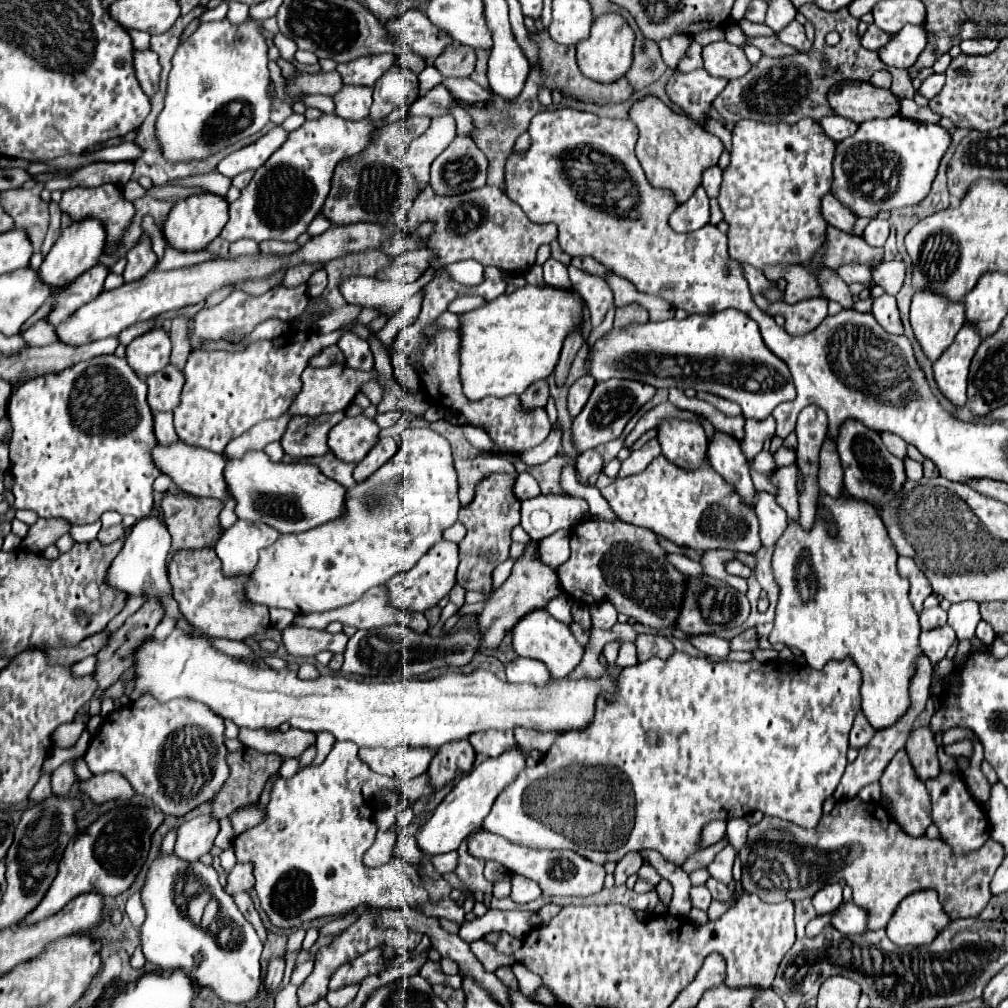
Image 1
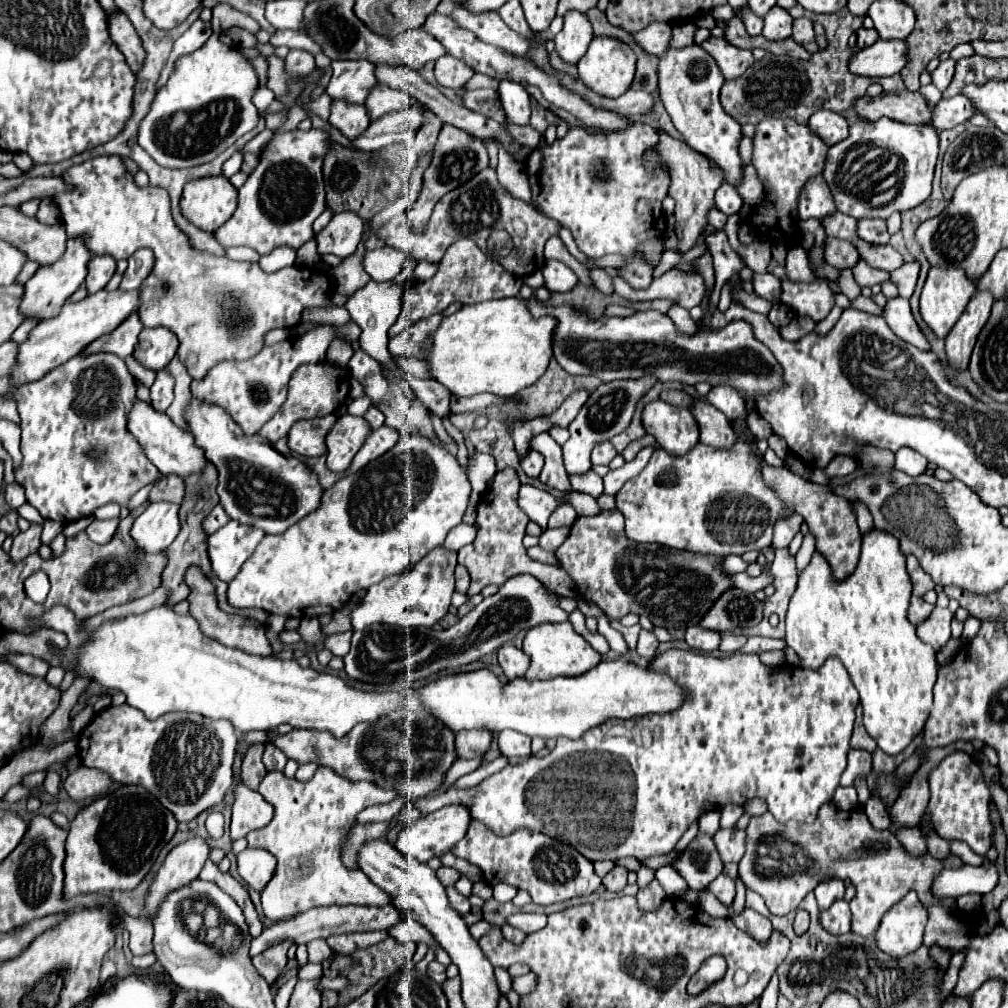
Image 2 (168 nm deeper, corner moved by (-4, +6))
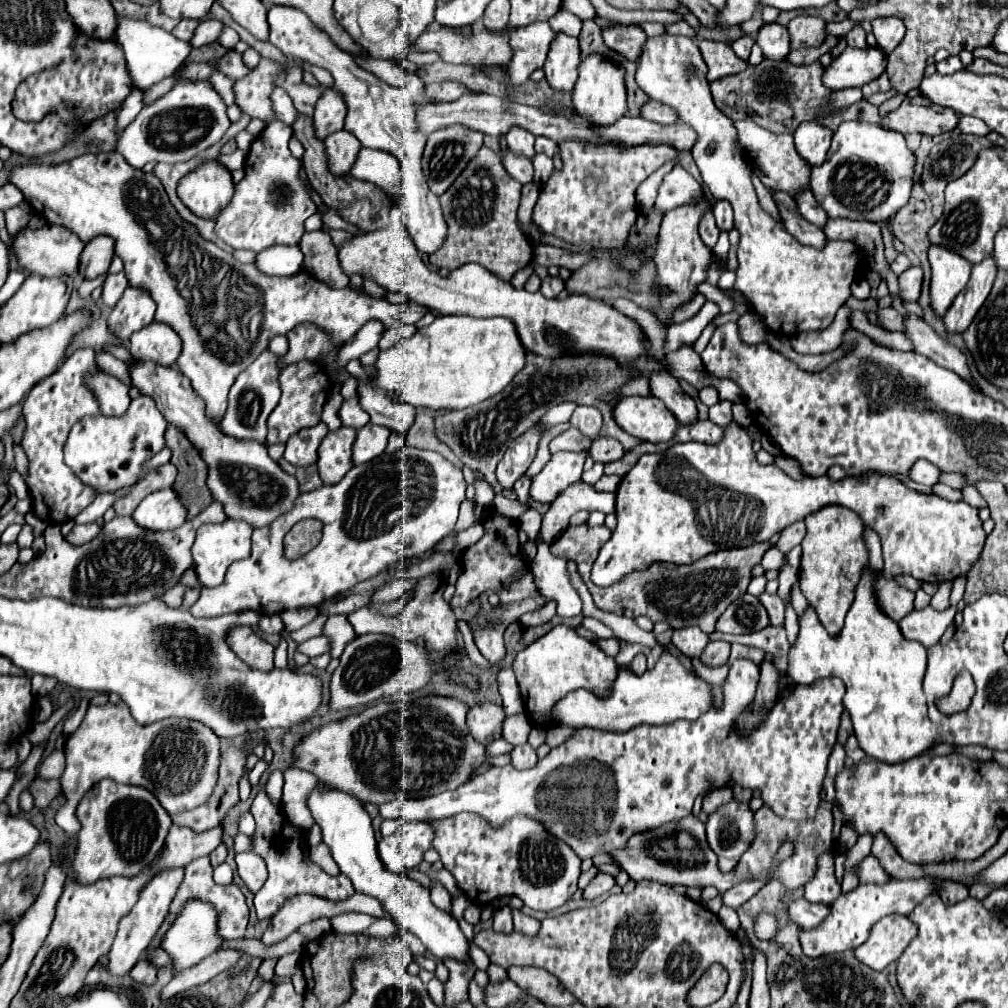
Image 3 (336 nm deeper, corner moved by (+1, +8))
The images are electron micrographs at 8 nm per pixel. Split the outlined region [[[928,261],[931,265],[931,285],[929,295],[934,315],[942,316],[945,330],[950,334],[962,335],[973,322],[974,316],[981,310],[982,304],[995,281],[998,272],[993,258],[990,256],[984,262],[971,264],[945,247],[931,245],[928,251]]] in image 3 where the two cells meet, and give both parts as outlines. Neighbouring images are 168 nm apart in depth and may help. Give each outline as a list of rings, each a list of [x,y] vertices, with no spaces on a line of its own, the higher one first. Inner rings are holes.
[[[931,245],[928,251],[931,265],[929,295],[934,315],[945,316],[955,297],[969,282],[972,264],[945,247]]]
[[[990,256],[982,263],[972,264],[969,282],[955,297],[945,316],[942,316],[945,330],[950,334],[962,335],[969,328],[974,316],[987,300],[997,272],[995,262]]]

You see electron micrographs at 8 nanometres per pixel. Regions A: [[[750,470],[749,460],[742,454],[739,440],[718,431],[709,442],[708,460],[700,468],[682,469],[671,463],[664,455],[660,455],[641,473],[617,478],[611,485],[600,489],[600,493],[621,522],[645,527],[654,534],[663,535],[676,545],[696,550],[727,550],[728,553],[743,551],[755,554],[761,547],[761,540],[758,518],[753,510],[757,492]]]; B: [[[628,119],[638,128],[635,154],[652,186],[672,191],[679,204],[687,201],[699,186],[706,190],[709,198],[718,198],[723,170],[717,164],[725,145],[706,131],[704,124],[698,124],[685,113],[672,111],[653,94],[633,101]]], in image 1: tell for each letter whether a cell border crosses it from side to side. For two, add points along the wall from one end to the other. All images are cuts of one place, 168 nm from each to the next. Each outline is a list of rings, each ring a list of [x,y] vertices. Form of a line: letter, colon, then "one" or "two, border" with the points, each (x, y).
A: two, border (708, 459), (709, 464), (735, 490), (735, 493), (742, 502), (752, 510)
B: two, border (716, 165), (708, 166), (701, 173), (701, 185)

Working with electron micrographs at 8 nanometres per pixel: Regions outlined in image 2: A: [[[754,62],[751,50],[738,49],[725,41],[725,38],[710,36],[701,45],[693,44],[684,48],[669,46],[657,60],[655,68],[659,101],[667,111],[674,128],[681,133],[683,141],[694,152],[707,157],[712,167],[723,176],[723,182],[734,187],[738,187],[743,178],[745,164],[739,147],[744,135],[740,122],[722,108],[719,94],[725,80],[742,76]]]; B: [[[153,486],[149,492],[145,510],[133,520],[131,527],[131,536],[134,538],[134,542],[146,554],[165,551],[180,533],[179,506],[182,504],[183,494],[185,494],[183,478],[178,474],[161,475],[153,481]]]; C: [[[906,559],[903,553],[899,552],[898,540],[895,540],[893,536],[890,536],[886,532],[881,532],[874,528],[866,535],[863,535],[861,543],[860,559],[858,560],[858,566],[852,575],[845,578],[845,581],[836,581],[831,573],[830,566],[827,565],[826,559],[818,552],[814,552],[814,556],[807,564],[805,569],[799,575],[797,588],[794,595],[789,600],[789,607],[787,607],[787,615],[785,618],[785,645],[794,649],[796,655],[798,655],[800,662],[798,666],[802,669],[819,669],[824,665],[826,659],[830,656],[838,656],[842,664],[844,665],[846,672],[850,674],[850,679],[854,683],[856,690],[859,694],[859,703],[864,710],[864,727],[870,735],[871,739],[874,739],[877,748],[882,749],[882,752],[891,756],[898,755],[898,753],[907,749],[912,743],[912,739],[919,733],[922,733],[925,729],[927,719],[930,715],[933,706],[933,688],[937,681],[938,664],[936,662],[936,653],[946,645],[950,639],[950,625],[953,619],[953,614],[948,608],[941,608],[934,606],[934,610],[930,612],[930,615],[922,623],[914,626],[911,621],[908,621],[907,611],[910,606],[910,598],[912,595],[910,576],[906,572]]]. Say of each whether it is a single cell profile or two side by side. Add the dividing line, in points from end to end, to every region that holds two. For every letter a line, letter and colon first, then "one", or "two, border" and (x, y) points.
A: two, border (701, 45), (715, 61), (718, 70), (725, 79)
B: two, border (147, 503), (166, 500), (179, 505)
C: two, border (915, 626), (917, 636), (936, 652)

